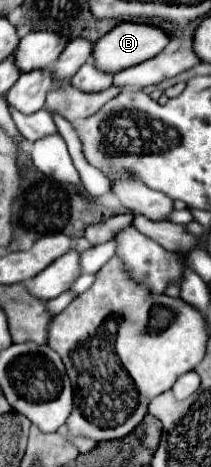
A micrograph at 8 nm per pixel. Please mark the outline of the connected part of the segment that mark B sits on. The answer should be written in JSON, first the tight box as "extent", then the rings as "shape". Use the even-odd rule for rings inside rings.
{"extent":[93,23,169,73],"shape":[[[117,23],[107,35],[103,35],[103,39],[99,39],[95,43],[93,57],[95,57],[95,65],[101,71],[117,73],[121,69],[139,65],[139,63],[155,57],[167,45],[169,45],[169,35],[163,29],[155,27],[155,25],[145,25],[145,23]]]}

